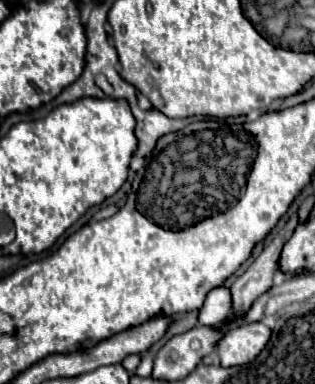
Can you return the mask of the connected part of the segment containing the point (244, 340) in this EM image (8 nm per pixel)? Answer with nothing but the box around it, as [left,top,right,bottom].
[217,322,269,368]

